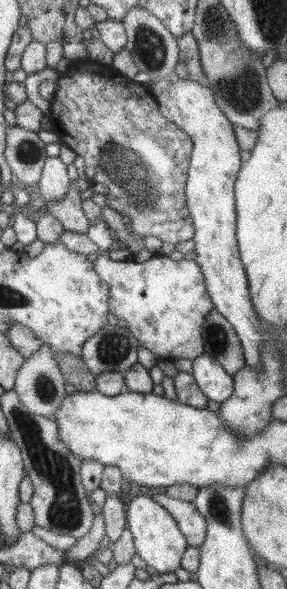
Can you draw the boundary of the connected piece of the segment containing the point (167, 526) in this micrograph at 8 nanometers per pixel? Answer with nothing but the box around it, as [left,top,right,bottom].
[126,496,189,573]

